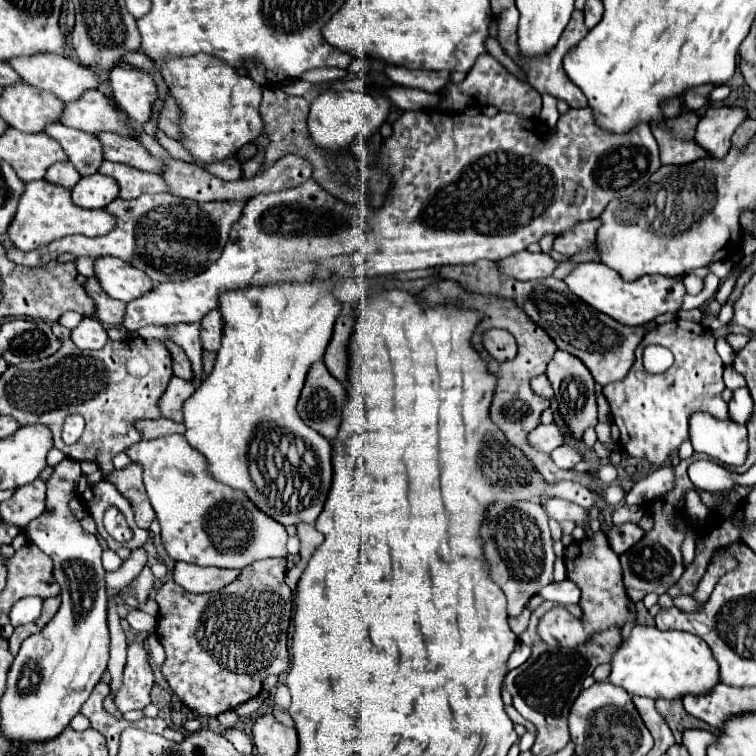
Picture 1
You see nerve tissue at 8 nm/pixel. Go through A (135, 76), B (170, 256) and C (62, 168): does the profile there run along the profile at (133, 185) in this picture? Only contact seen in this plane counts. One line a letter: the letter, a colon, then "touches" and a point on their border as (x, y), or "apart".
A: apart
B: touches (142, 194)
C: apart

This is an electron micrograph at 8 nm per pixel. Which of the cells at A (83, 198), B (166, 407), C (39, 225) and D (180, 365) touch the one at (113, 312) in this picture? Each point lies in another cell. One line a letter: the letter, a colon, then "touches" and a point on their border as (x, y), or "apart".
A: apart
B: apart
C: apart
D: apart

